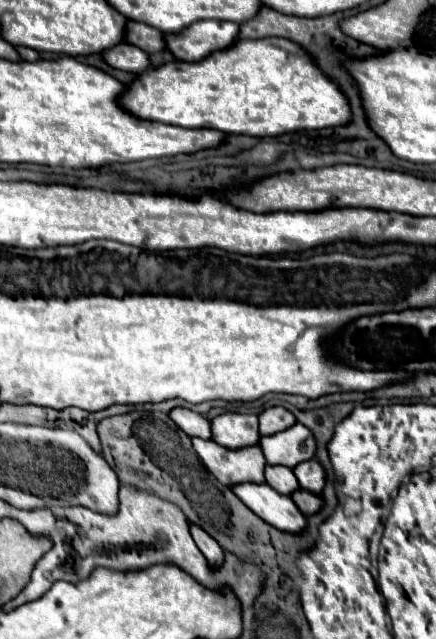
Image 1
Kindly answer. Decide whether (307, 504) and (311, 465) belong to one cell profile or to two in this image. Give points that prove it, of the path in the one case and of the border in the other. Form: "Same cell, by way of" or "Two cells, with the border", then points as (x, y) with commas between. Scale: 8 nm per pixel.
Two cells, with the border (299, 487), (303, 488), (304, 490), (308, 490), (308, 492), (314, 492), (314, 494), (320, 495)

